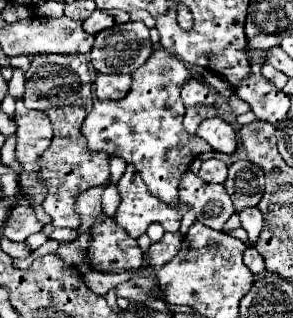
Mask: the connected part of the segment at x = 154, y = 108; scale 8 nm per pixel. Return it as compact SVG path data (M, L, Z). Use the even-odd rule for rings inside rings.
M155 50L151 60L133 72L133 84L123 100L95 100L93 110L83 122L83 136L89 148L103 150L109 156L121 156L123 160L137 166L147 188L159 200L177 206L179 180L189 170L191 162L201 154L209 152L211 146L195 134L183 130L185 106L179 90L191 76L187 66L165 50Z

